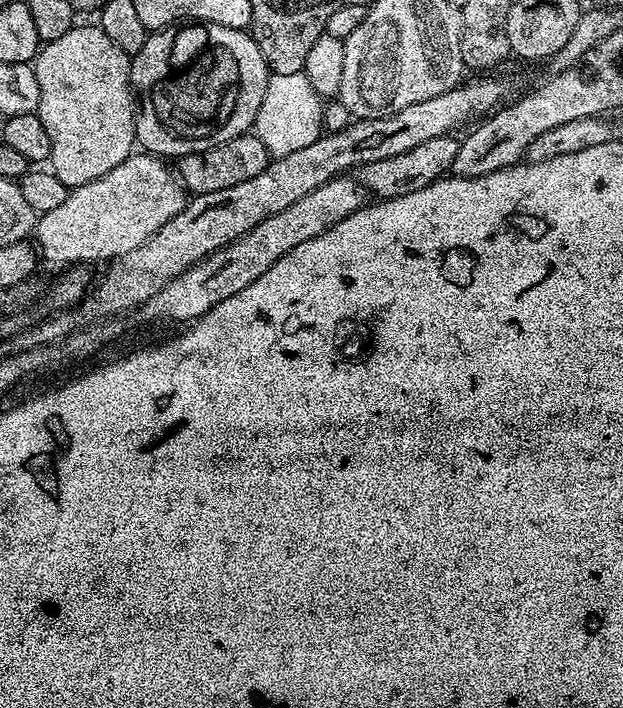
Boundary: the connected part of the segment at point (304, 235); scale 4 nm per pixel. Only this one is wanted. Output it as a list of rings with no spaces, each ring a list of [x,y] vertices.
[[[341,174],[330,182],[318,186],[318,190],[298,198],[298,202],[286,206],[286,210],[258,222],[258,226],[254,226],[254,230],[250,230],[242,238],[230,242],[225,248],[219,248],[205,260],[198,261],[182,274],[175,276],[170,283],[162,286],[162,290],[158,290],[158,294],[154,294],[145,304],[135,309],[134,316],[137,316],[144,324],[152,324],[155,320],[195,322],[201,316],[205,316],[214,306],[218,306],[218,302],[226,302],[226,298],[238,294],[238,290],[246,290],[246,286],[250,286],[250,282],[258,282],[258,278],[262,278],[262,274],[266,274],[266,270],[270,270],[270,266],[274,266],[274,262],[278,262],[278,258],[290,254],[290,250],[294,250],[294,246],[302,246],[302,242],[310,242],[310,238],[330,230],[335,224],[342,222],[342,218],[350,218],[350,214],[365,207],[365,189],[361,188],[355,179],[348,179],[352,178]]]

